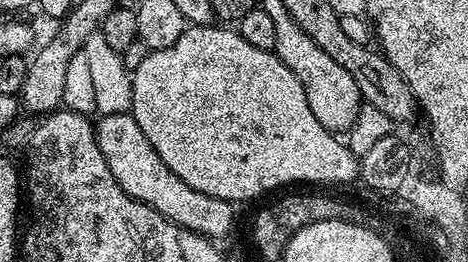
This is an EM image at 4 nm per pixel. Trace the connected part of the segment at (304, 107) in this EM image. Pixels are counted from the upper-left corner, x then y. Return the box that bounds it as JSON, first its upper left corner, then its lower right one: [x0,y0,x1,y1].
[132,24,360,203]

